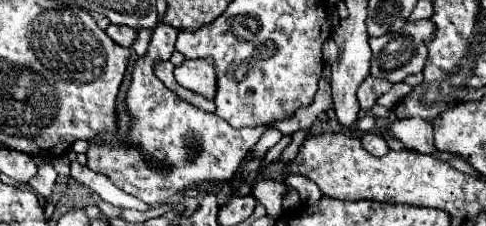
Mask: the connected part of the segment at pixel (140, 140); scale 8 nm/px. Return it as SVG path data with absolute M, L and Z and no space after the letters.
M159 22L151 36L147 54L135 64L133 82L127 92L127 108L133 116L131 142L119 148L91 142L87 150L87 166L93 172L105 174L117 188L141 198L147 204L165 202L173 194L199 182L231 180L251 146L269 128L231 128L219 116L175 98L175 94L171 94L171 90L167 90L153 74L155 62L171 58L175 50L175 38L177 30Z

